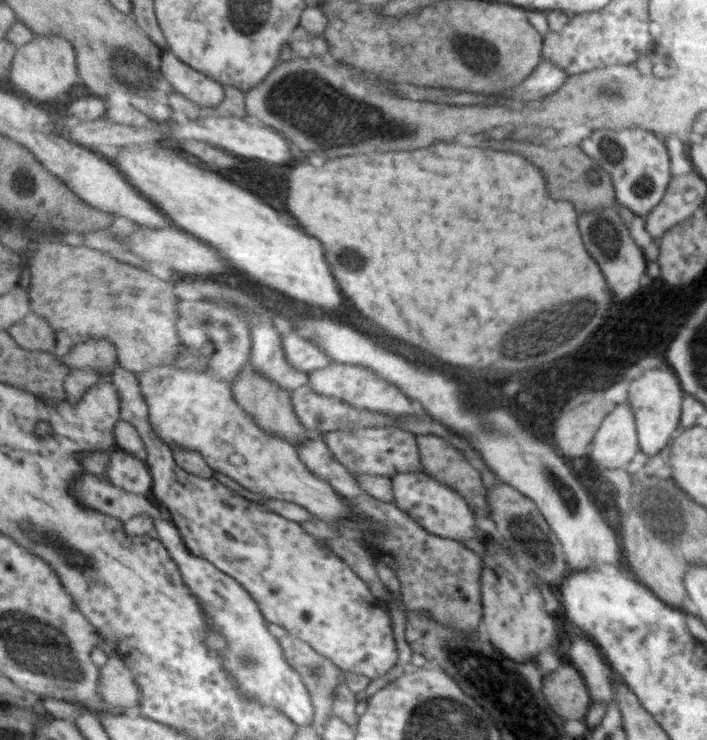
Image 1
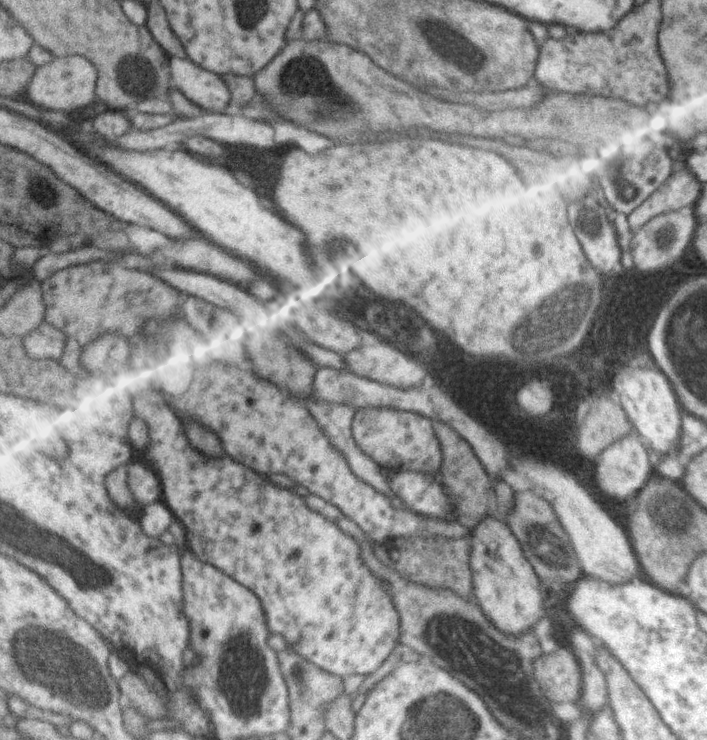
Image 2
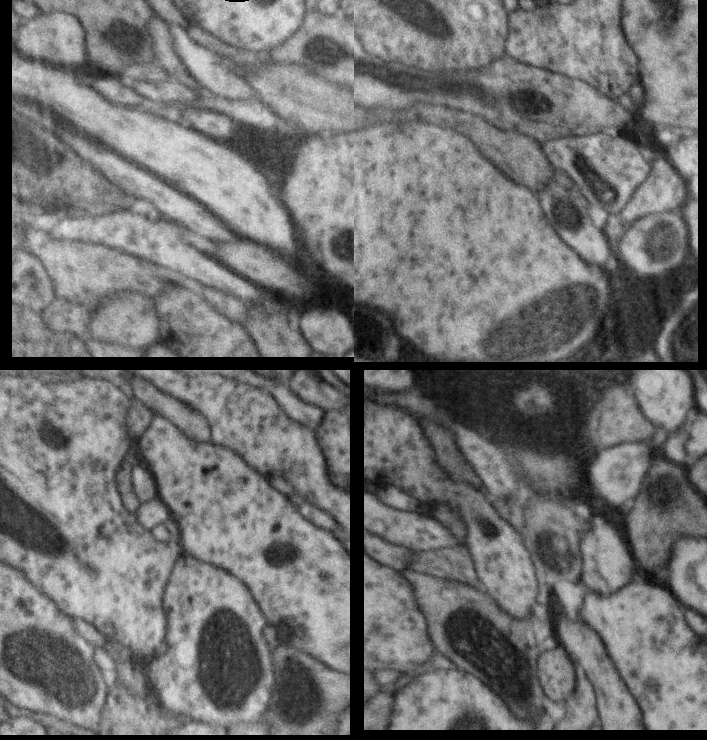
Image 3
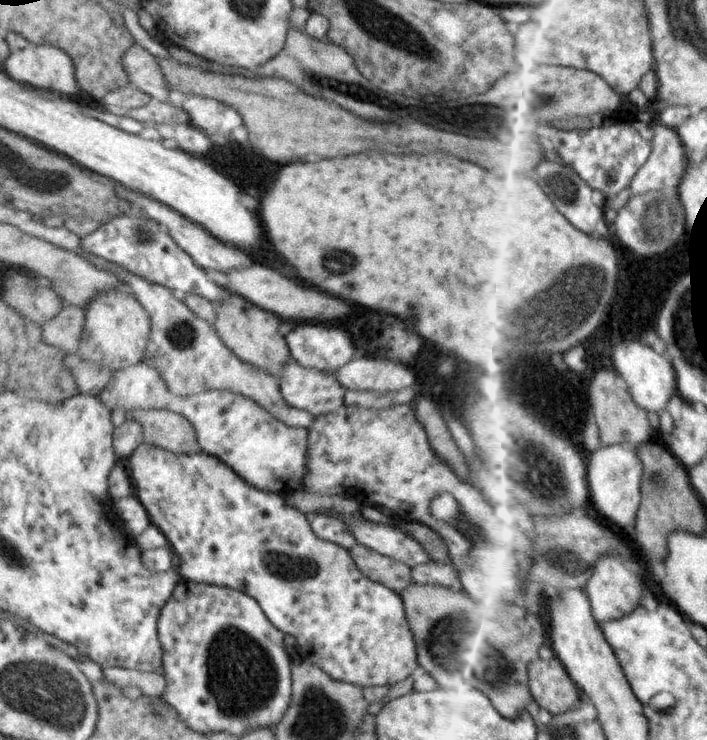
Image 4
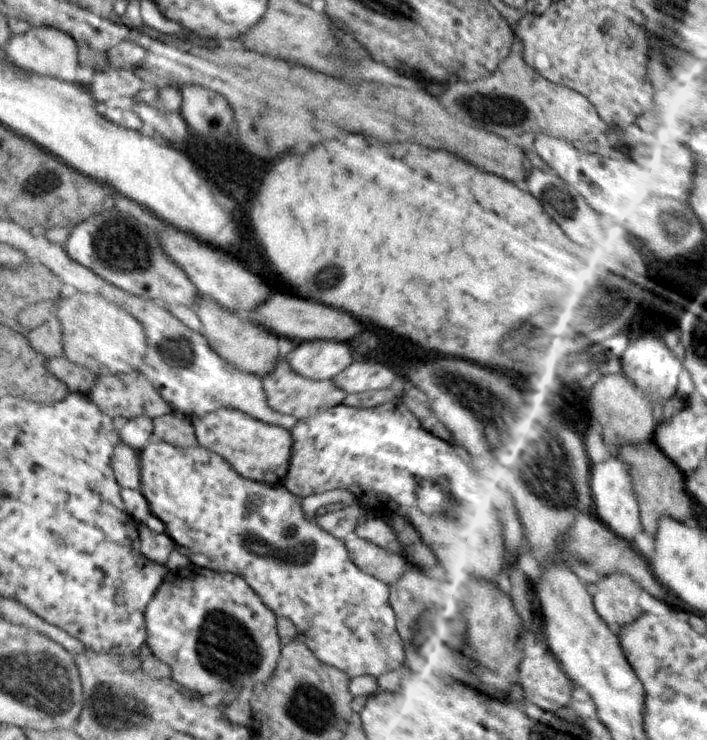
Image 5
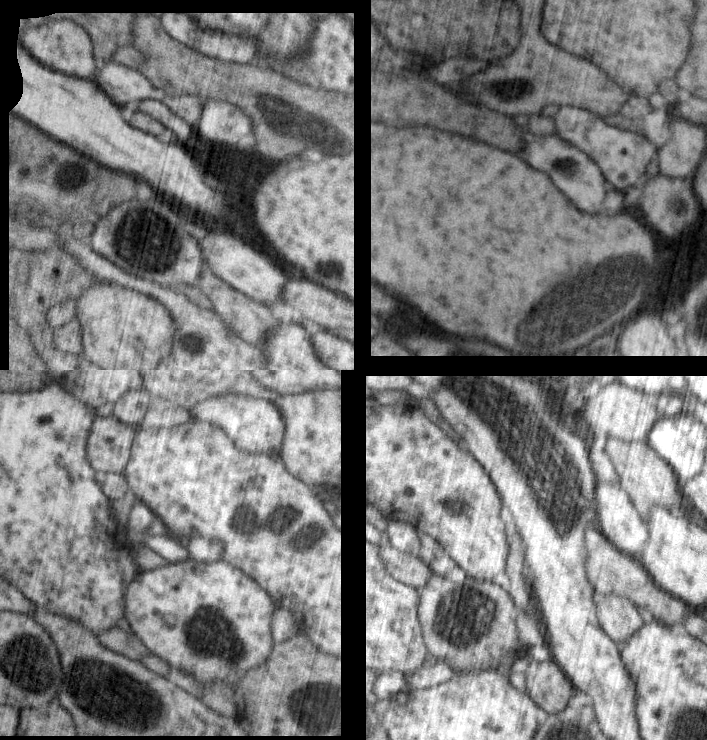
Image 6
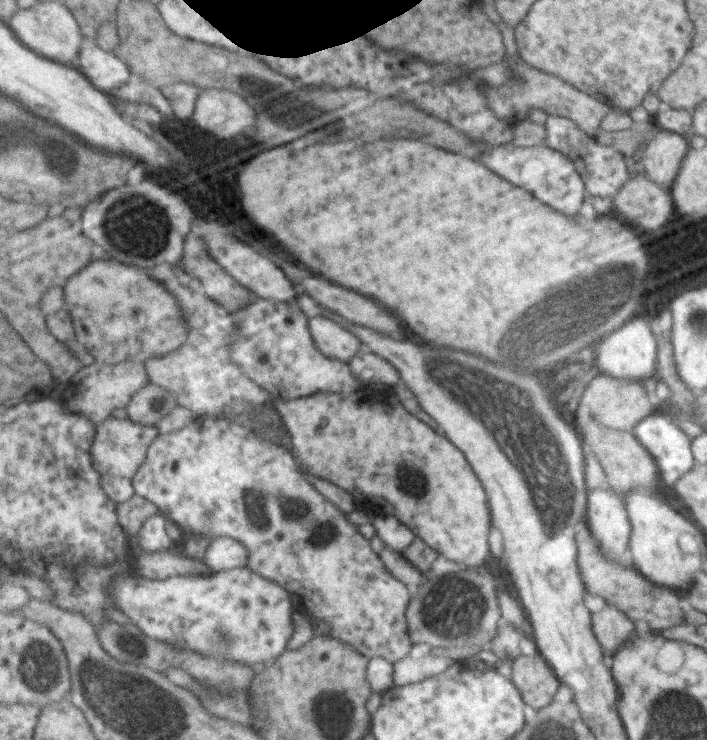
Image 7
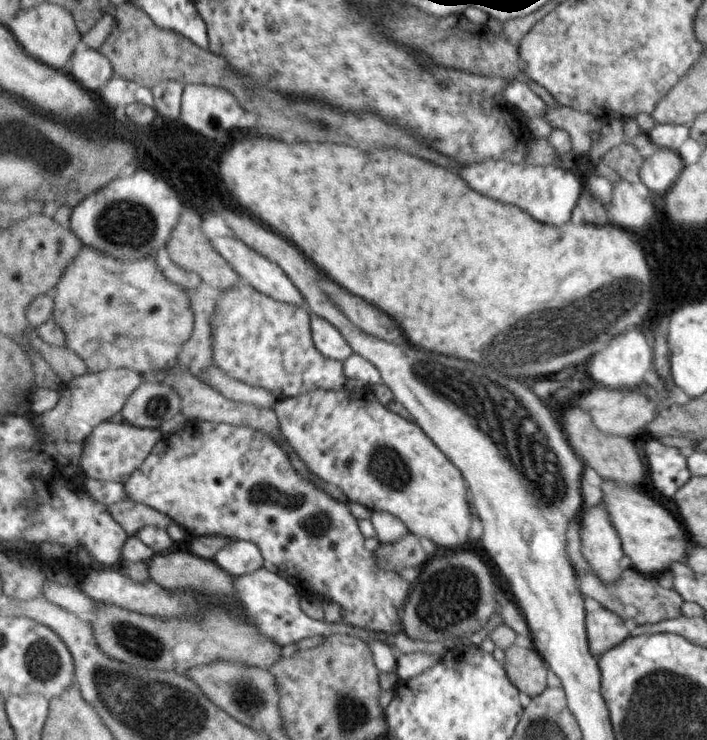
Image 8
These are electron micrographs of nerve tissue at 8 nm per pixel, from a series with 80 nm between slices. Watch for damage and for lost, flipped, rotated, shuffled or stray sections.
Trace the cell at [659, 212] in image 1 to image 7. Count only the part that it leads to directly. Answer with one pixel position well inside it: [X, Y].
[665, 150]

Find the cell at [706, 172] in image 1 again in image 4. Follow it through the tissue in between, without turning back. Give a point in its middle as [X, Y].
[702, 129]

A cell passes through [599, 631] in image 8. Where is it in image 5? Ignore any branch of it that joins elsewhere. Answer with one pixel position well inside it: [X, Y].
[617, 596]

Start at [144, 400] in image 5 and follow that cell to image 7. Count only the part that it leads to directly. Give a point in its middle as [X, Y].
[95, 392]

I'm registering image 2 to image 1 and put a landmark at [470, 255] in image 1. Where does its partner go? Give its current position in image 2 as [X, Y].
[487, 244]

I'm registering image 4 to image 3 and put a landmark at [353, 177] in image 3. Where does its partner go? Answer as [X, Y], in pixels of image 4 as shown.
[345, 199]

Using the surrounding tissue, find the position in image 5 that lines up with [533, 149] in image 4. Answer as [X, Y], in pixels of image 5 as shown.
[536, 166]

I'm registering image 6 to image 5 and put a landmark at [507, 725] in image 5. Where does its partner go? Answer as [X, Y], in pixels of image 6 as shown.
[517, 729]

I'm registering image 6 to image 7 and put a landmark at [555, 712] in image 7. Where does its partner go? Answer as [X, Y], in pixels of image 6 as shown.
[567, 717]

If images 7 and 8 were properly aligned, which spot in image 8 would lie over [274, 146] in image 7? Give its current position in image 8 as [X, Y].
[254, 140]

